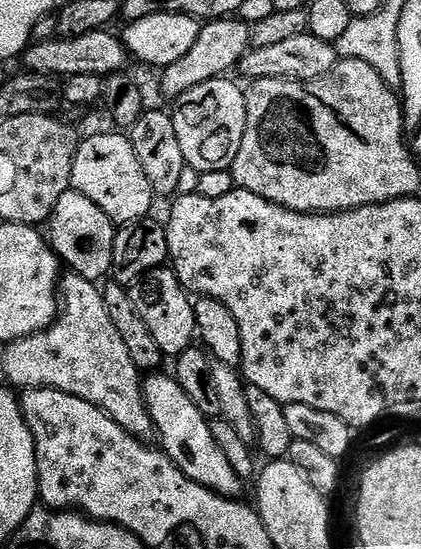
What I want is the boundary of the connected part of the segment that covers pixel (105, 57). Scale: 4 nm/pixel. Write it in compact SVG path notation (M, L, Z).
M110 29L89 32L76 38L49 39L45 43L28 45L21 55L22 69L29 74L45 74L56 80L66 80L69 76L93 76L105 79L111 74L122 74L128 69L129 55L123 39Z

